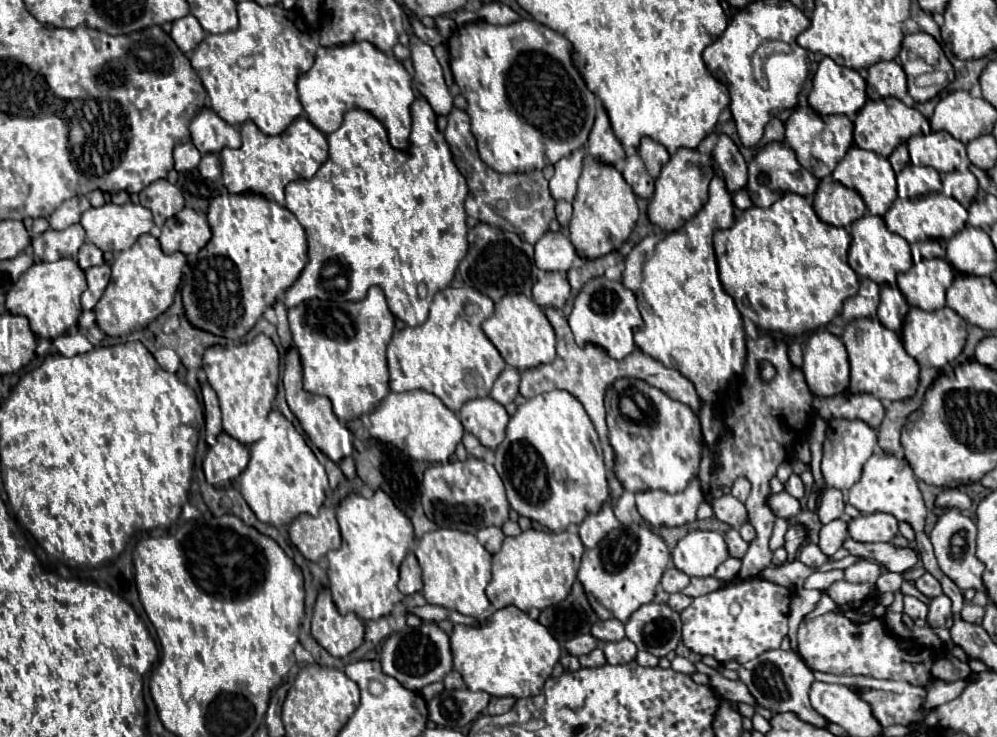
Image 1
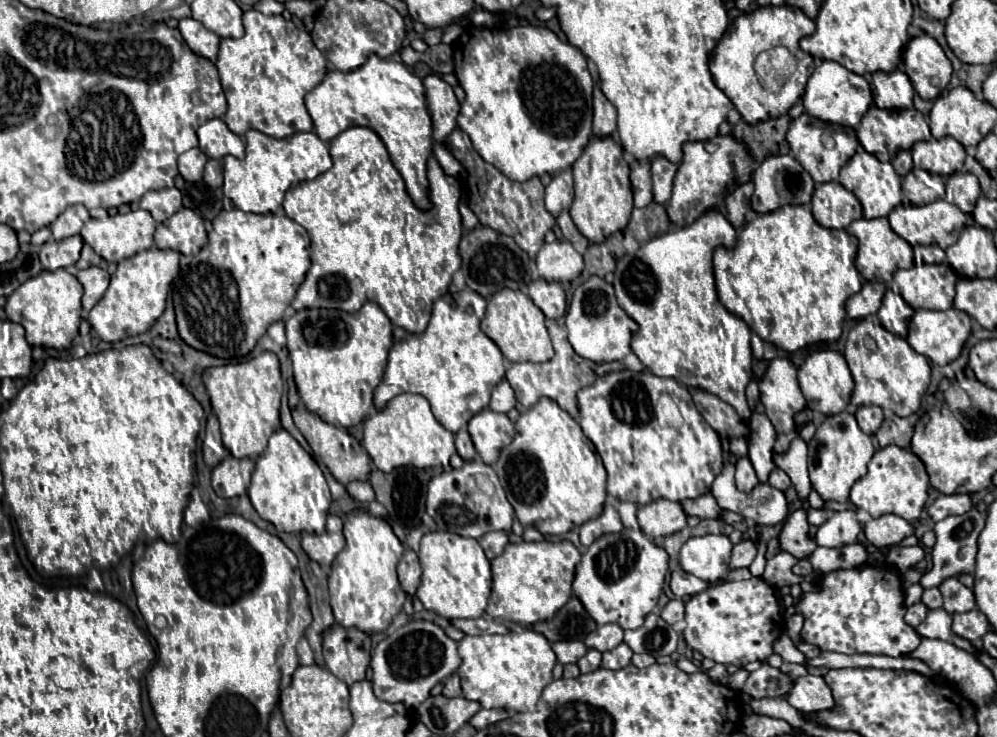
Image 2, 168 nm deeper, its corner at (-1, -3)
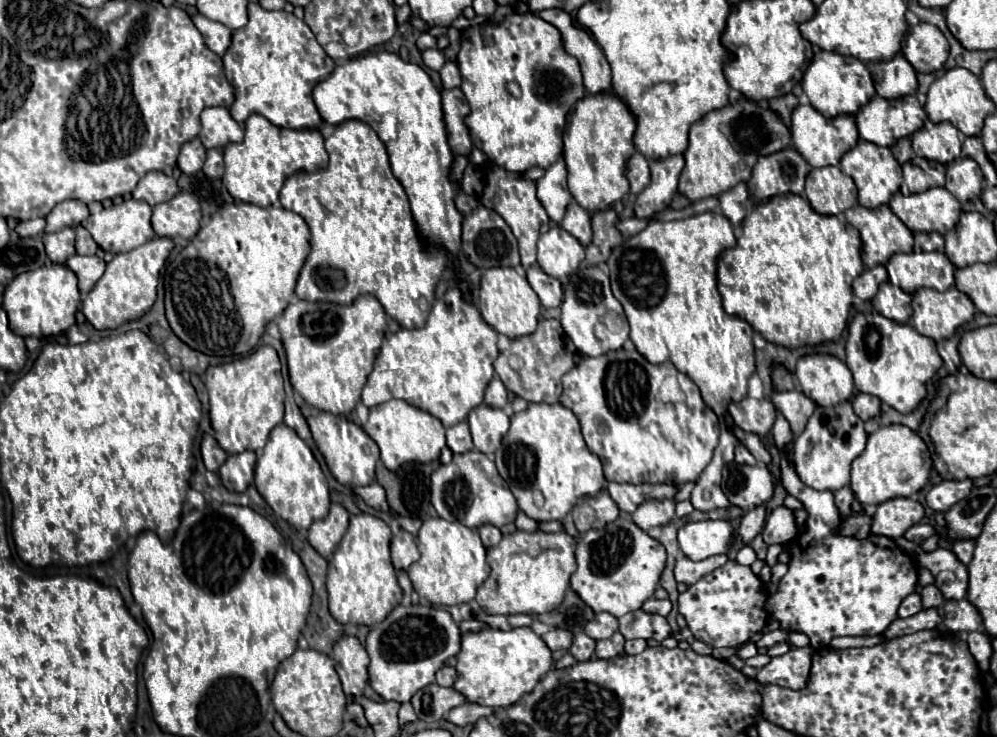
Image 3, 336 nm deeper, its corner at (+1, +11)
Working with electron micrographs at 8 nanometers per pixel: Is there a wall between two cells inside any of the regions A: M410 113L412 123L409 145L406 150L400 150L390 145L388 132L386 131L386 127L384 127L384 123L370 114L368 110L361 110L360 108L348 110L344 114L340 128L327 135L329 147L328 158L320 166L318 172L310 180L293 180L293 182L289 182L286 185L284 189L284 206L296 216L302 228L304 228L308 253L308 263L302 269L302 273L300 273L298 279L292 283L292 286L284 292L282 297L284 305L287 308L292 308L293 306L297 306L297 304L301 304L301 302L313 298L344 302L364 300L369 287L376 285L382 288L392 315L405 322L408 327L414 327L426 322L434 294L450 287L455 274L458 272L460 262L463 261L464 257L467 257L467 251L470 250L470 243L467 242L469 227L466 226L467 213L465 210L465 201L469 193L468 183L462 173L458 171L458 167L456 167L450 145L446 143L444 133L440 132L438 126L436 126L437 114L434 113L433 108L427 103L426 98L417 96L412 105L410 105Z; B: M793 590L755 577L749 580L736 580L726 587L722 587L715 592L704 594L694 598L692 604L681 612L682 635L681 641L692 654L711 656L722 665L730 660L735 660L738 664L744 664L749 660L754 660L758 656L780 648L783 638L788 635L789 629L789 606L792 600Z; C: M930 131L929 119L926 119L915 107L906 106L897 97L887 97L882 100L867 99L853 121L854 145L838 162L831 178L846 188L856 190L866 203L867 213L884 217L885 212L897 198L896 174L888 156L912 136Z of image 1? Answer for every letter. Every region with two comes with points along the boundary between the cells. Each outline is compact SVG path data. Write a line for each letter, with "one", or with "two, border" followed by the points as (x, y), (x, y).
A: one
B: one
C: two, border (854, 145), (871, 151), (887, 157)

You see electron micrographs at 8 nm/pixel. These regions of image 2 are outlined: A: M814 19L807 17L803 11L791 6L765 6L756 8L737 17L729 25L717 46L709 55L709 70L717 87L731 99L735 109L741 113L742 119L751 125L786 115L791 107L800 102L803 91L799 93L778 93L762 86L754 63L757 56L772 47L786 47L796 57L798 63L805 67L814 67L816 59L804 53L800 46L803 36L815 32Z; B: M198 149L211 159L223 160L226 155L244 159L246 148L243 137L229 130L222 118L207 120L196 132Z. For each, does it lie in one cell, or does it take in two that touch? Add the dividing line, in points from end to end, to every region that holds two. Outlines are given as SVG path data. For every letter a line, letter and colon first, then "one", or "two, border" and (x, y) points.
A: one
B: one

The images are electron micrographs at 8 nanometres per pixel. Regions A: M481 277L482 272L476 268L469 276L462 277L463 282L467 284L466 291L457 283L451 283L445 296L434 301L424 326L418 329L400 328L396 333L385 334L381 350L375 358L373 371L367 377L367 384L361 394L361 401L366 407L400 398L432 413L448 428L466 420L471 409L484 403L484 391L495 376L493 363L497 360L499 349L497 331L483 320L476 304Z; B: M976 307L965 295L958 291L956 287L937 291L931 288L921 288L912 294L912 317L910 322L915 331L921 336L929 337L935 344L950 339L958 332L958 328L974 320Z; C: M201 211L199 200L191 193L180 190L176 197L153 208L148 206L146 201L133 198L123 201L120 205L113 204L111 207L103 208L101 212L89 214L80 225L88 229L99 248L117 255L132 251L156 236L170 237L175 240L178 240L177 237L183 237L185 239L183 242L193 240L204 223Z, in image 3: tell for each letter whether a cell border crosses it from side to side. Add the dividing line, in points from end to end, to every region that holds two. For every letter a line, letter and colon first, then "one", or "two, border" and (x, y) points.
A: one
B: one
C: two, border (152, 208), (150, 224), (156, 235)

